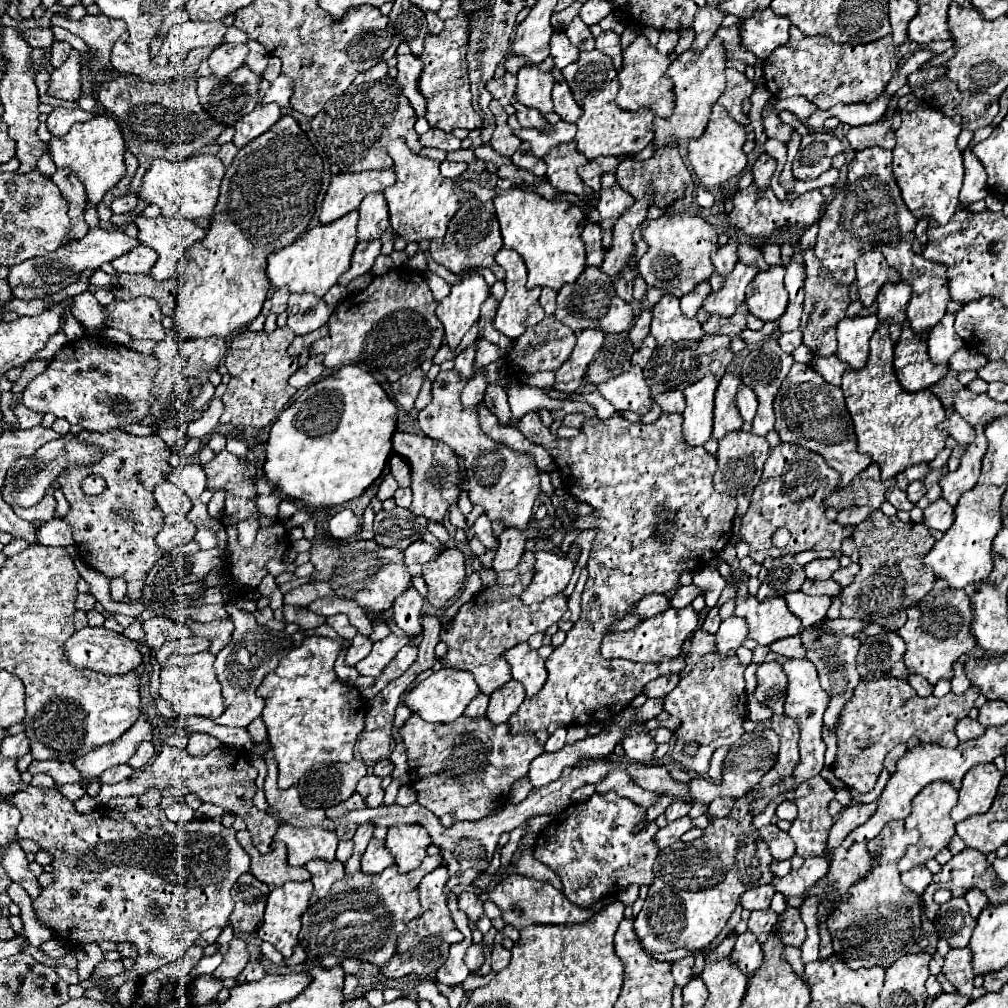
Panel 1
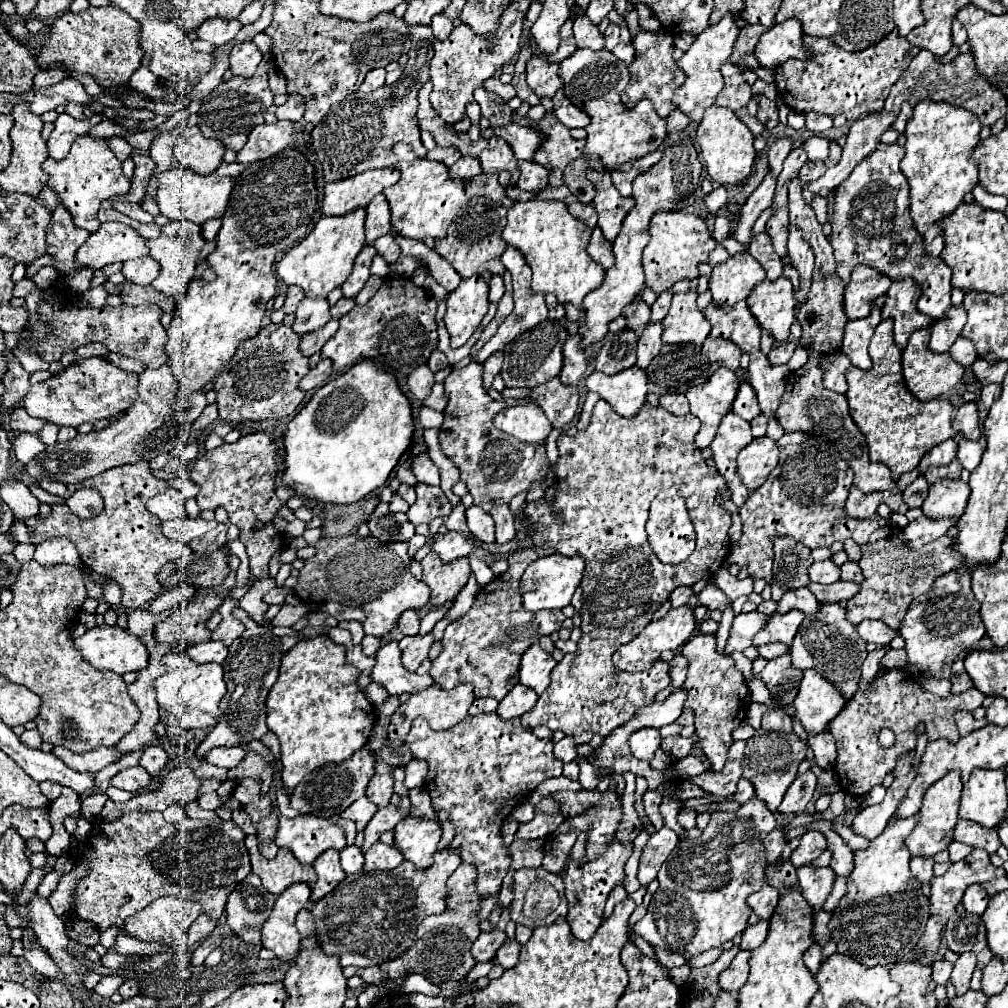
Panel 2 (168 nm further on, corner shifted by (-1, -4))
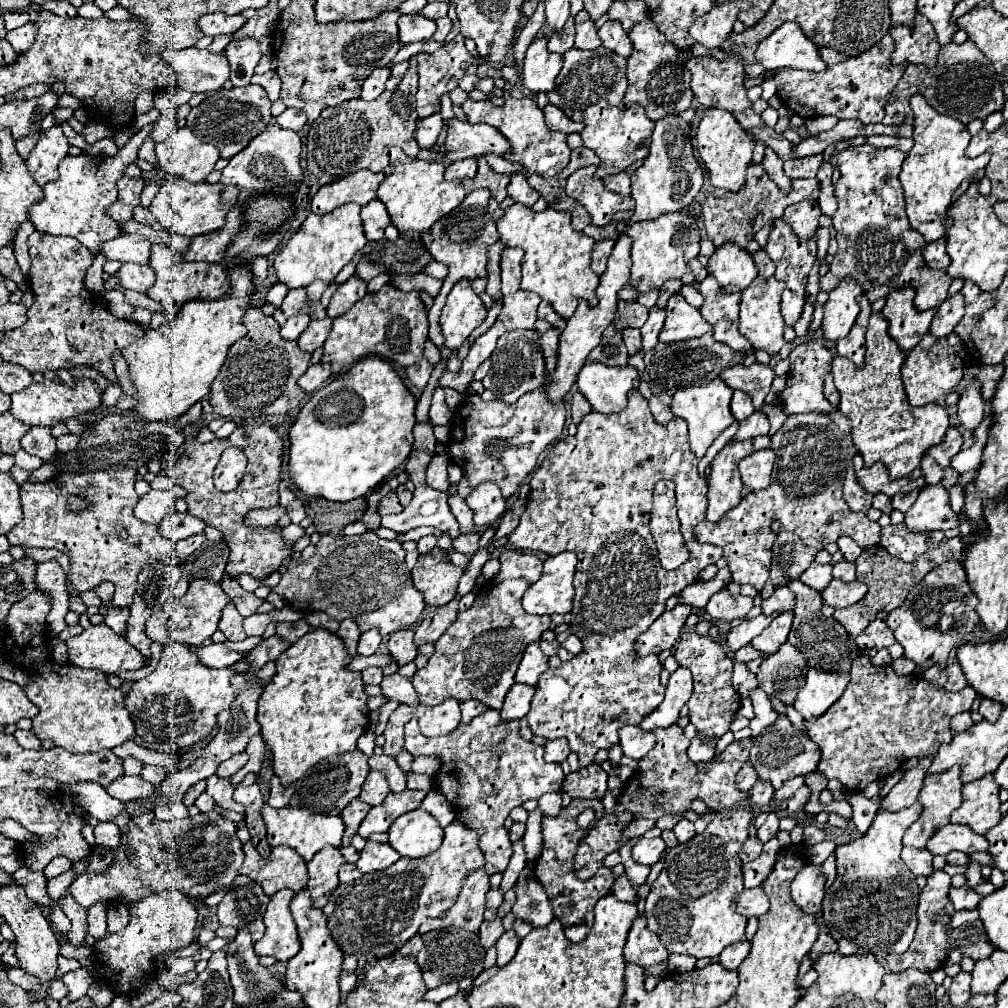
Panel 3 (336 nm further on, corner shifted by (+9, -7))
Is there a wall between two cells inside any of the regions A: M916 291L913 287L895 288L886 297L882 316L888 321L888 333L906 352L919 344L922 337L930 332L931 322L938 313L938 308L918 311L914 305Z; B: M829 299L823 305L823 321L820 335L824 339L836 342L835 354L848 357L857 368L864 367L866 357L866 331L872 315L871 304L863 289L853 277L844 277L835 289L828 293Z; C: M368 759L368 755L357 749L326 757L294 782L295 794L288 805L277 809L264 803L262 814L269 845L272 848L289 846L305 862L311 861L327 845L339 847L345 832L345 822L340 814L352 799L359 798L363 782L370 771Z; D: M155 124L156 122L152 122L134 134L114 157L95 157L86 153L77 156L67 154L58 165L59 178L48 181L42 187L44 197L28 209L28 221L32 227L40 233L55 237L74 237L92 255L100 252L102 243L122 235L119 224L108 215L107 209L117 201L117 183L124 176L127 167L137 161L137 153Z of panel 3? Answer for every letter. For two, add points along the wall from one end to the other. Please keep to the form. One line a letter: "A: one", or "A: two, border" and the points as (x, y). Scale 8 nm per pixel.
A: one
B: two, border (864, 294), (857, 298), (859, 311), (852, 326), (844, 336), (835, 341)
C: two, border (288, 805), (303, 807), (312, 812), (339, 815)
D: one

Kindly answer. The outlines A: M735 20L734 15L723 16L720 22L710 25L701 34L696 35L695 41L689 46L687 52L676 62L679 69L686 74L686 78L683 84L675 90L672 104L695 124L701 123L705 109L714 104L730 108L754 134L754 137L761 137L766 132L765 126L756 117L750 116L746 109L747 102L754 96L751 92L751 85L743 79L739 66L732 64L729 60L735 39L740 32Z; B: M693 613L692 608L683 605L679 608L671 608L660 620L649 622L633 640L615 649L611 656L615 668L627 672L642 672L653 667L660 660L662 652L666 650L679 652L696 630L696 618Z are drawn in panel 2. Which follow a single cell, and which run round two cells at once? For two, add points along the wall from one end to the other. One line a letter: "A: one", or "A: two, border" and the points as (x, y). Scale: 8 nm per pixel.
A: two, border (729, 62), (727, 61), (720, 68), (723, 84), (714, 103)
B: one

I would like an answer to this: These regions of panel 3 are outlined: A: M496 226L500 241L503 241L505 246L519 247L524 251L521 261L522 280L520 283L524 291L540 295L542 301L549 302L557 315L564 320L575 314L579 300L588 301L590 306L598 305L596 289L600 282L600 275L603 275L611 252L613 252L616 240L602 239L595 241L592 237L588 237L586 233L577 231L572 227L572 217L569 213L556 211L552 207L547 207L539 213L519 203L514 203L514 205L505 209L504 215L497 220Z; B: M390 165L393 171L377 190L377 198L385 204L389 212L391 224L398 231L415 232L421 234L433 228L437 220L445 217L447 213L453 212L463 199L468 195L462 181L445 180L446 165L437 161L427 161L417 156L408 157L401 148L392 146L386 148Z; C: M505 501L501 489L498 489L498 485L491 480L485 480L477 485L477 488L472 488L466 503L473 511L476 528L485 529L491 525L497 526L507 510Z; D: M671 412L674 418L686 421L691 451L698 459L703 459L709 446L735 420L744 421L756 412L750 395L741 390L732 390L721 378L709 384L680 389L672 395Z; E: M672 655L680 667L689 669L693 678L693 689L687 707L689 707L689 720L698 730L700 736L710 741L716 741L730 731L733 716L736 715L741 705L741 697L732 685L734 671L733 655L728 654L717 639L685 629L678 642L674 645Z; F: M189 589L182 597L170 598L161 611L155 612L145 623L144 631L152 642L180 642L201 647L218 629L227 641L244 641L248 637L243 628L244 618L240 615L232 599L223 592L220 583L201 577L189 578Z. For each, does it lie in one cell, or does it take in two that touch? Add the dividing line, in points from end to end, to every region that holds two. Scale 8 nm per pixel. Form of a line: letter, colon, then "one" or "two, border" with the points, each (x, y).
A: two, border (596, 241), (591, 249), (590, 268), (599, 276)
B: one
C: one
D: two, border (734, 390), (729, 407), (736, 419)
E: one
F: two, border (231, 602), (224, 607), (218, 621), (218, 628)

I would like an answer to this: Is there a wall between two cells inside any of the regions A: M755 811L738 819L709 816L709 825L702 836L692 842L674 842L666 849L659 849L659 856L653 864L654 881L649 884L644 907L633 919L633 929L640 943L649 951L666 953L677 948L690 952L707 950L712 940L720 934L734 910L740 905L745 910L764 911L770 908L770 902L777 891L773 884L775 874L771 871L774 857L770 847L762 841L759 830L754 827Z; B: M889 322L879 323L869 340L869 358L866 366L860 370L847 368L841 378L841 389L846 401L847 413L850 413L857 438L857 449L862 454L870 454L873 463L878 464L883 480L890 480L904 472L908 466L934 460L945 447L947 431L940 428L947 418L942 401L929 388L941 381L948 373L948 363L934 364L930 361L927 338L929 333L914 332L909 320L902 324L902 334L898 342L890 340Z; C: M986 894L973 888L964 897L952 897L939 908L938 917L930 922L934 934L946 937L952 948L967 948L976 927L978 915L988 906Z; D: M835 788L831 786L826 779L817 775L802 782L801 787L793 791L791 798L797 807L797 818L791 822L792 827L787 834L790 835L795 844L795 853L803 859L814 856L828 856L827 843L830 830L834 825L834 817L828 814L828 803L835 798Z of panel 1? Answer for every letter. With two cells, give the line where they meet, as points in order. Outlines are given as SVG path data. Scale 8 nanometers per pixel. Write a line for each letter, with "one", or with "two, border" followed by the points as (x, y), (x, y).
A: two, border (770, 884), (758, 884), (749, 887), (740, 896), (740, 901)
B: two, border (895, 343), (892, 361), (897, 381), (908, 391), (928, 389)
C: two, border (964, 897), (963, 899), (967, 903), (969, 913), (977, 918)
D: one

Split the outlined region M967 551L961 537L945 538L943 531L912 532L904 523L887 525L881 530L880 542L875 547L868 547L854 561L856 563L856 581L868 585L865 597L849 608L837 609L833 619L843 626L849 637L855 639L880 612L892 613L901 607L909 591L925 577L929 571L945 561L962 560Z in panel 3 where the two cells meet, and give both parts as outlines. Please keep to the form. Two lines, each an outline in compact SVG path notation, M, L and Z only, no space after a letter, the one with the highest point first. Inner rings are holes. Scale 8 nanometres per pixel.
M903 522L897 525L891 523L882 528L878 544L896 559L911 562L935 549L943 538L943 531L912 532Z
M961 537L943 538L939 546L930 550L928 553L923 553L918 559L911 562L904 562L902 559L896 559L887 553L881 545L868 547L861 553L860 557L854 561L856 563L856 581L868 585L868 590L865 597L858 601L855 605L849 608L837 609L833 613L833 619L838 621L843 626L849 637L855 639L869 624L878 617L880 612L886 614L892 613L893 609L901 607L905 598L909 596L909 591L925 577L929 571L937 568L945 561L962 560L967 551L967 545L964 544Z

